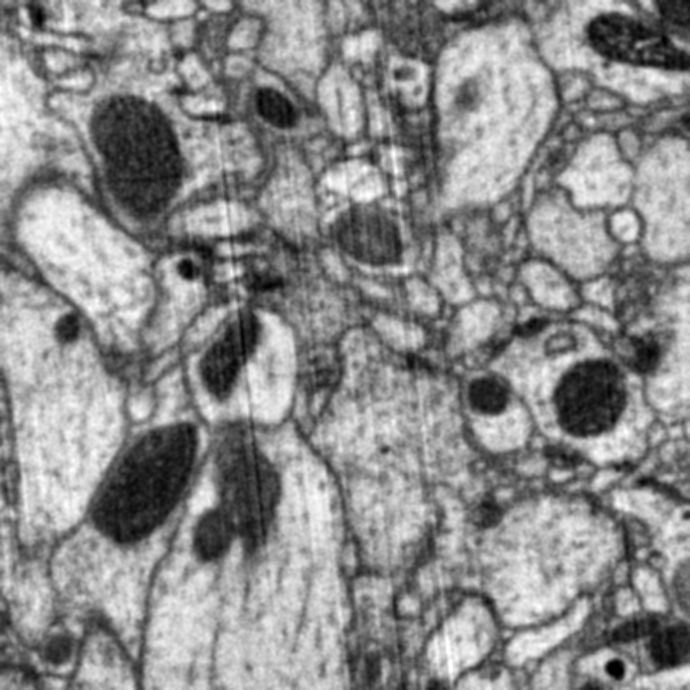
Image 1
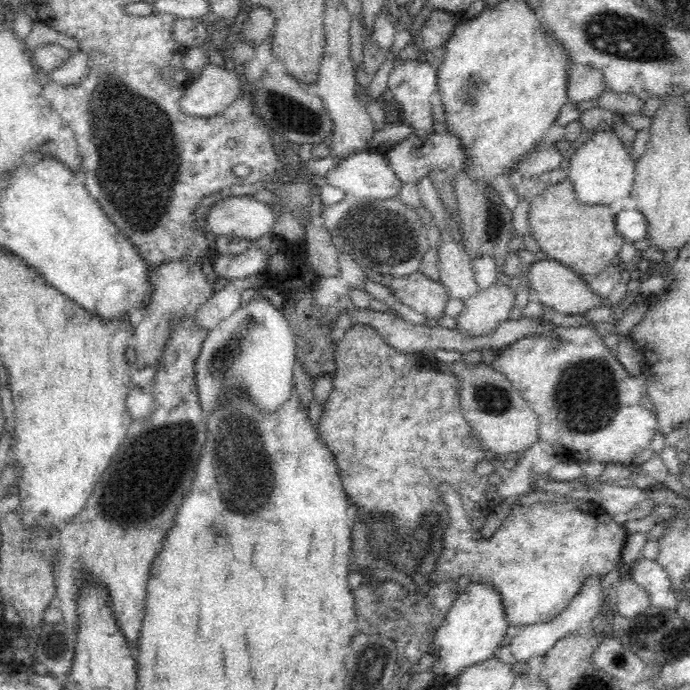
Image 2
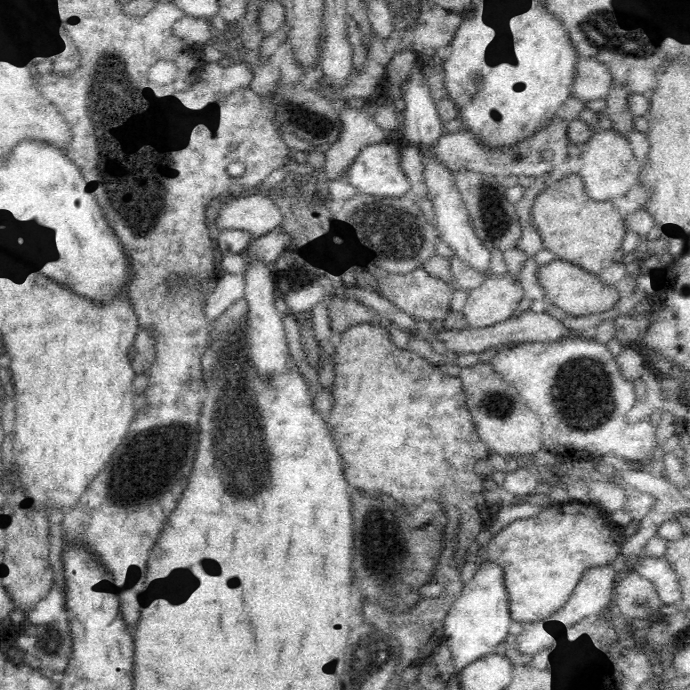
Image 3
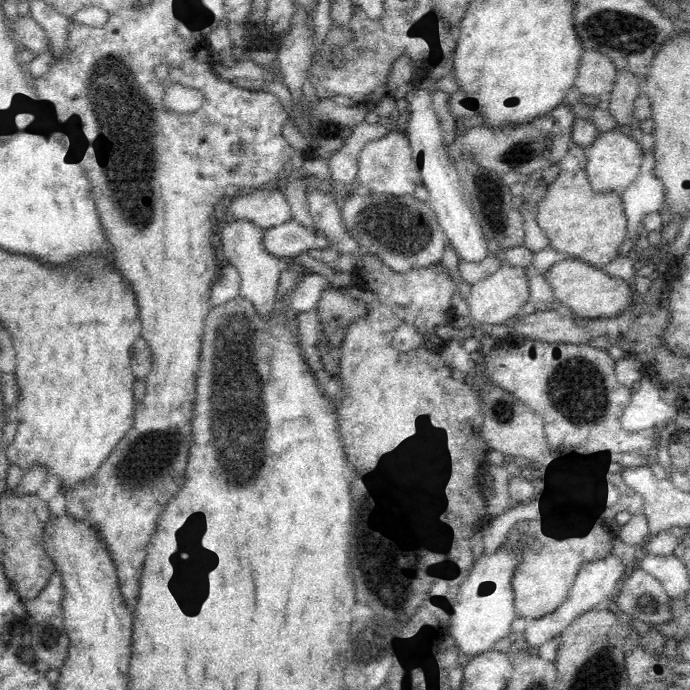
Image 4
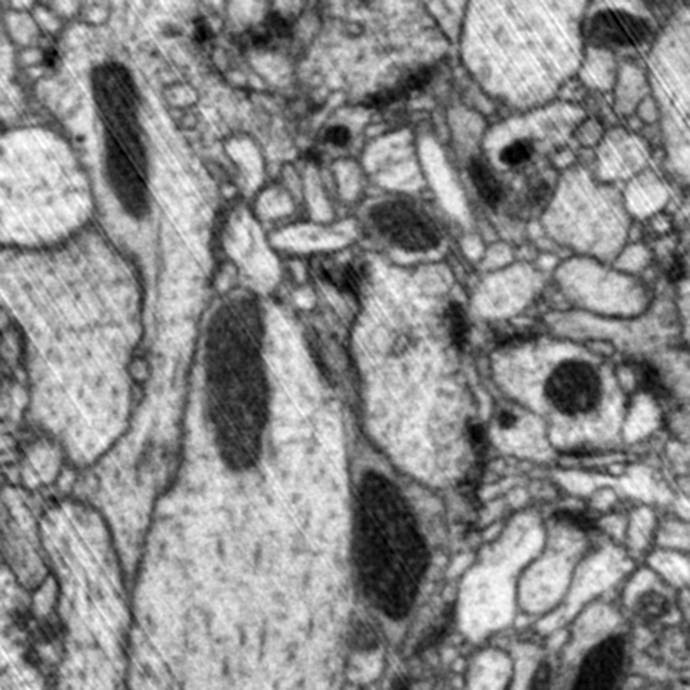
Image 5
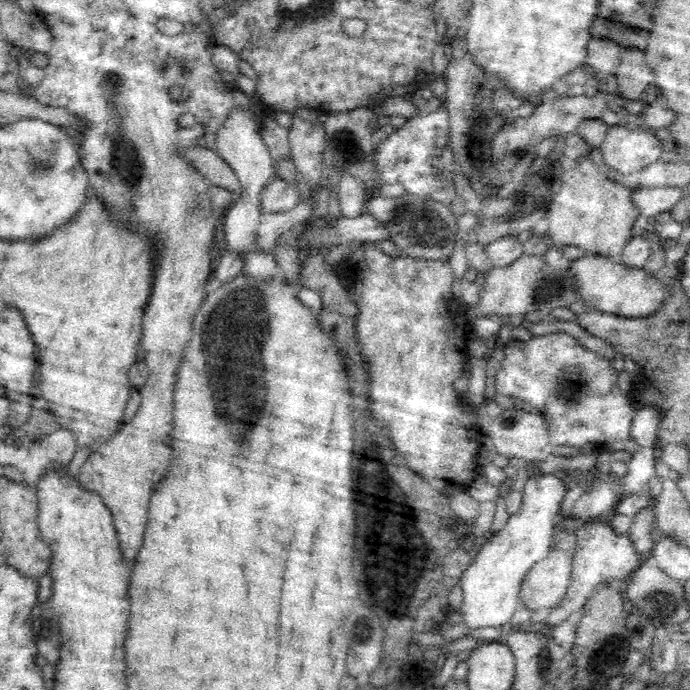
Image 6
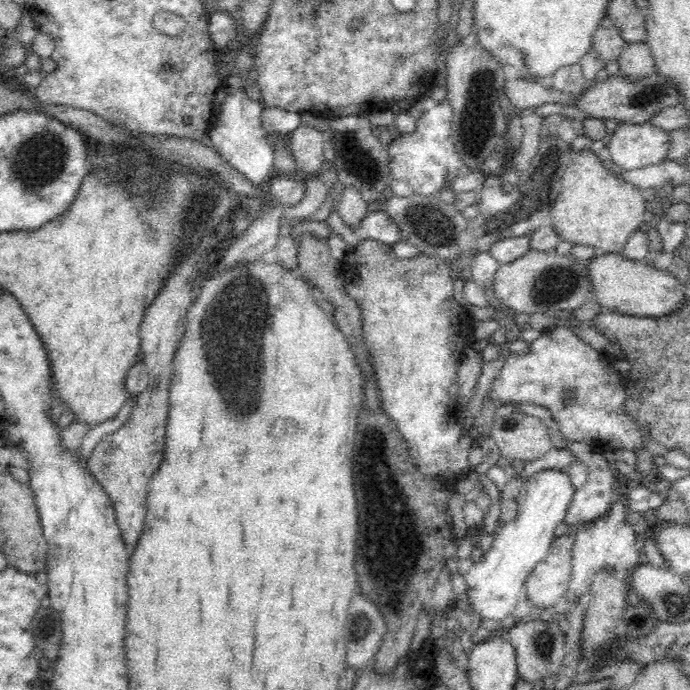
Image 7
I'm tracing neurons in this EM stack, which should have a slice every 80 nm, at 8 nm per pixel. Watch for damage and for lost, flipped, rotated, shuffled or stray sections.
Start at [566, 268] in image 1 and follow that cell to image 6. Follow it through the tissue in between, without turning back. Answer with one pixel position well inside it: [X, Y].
[593, 212]

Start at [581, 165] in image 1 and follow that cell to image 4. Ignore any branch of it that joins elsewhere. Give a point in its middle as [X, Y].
[614, 160]

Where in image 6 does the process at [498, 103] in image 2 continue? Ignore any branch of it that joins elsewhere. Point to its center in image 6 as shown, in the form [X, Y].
[531, 16]

